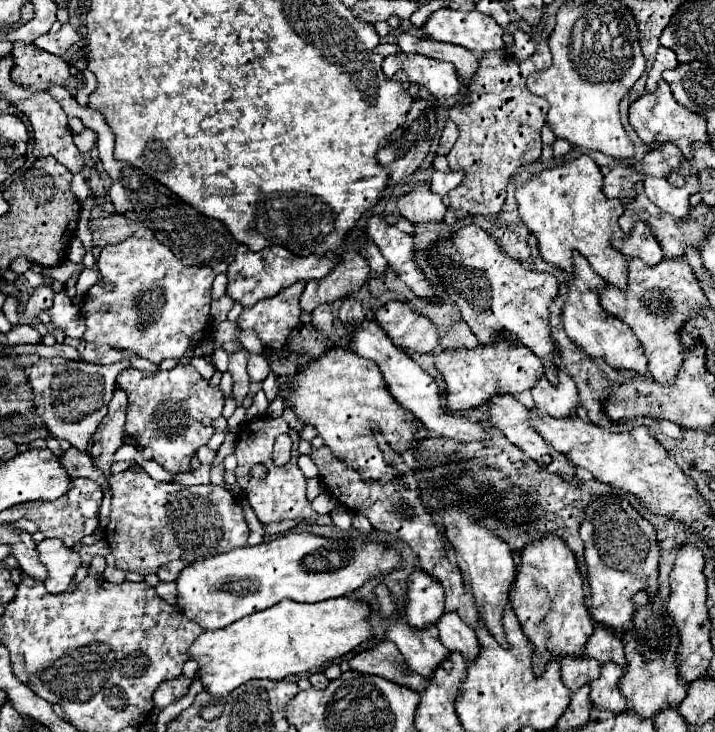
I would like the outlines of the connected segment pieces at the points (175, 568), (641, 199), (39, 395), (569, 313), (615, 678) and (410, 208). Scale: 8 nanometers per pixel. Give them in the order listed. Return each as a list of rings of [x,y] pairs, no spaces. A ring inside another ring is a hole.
[[[184,561],[168,563],[168,565],[164,565],[164,567],[158,571],[158,579],[160,579],[160,581],[176,581],[178,575],[180,575],[180,571],[182,571],[184,567],[186,567]]]
[[[636,185],[636,191],[638,191],[638,197],[630,203],[626,203],[626,211],[624,215],[620,217],[620,227],[622,231],[628,235],[630,233],[630,227],[634,227],[636,221],[646,221],[648,217],[656,217],[660,215],[662,211],[646,197],[646,193],[642,191],[642,185]]]
[[[60,357],[38,359],[38,363],[28,371],[28,379],[34,389],[34,403],[42,407],[42,421],[46,423],[46,429],[56,439],[64,439],[72,443],[72,447],[84,451],[86,441],[90,441],[102,421],[102,405],[108,405],[116,387],[116,377],[126,367],[128,363],[124,361],[114,365],[94,365]]]
[[[574,253],[574,275],[570,277],[570,291],[564,303],[564,315],[562,323],[568,333],[568,337],[582,347],[582,351],[592,357],[592,359],[602,359],[606,365],[612,369],[622,369],[622,371],[634,371],[642,377],[648,375],[648,361],[642,351],[642,345],[638,343],[636,335],[622,323],[618,317],[606,313],[602,305],[598,303],[598,291],[606,287],[606,281],[596,275],[596,271],[590,267],[590,263],[580,255]]]
[[[616,663],[602,665],[602,673],[596,681],[590,683],[590,699],[596,709],[608,709],[614,715],[628,709],[626,697],[620,693],[620,679],[622,679],[622,667]]]
[[[416,185],[416,191],[398,199],[400,215],[410,223],[440,223],[446,215],[446,205],[440,195],[434,195],[428,185]]]

